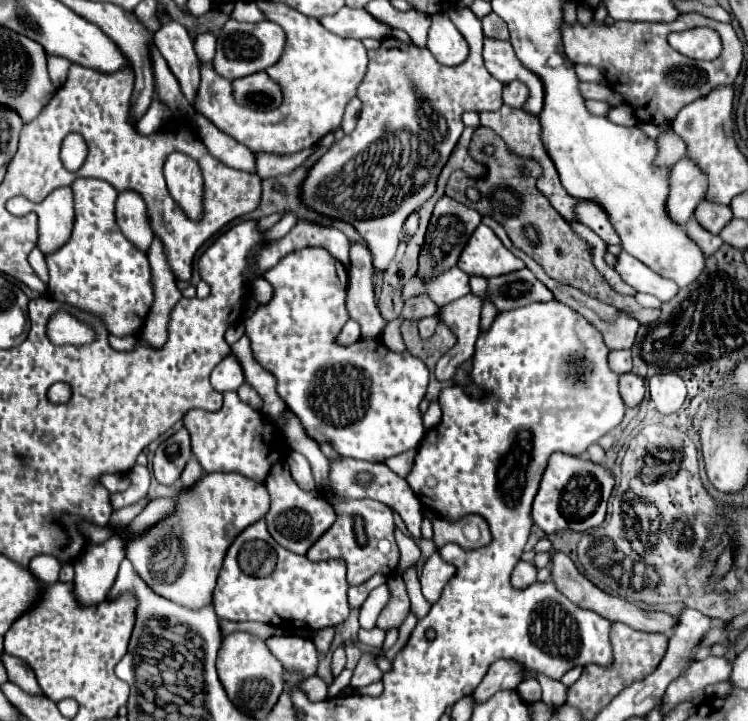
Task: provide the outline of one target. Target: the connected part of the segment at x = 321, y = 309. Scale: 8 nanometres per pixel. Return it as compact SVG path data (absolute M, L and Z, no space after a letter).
M303 248L299 252L293 252L293 254L287 254L283 256L283 260L279 260L277 266L273 266L271 270L265 272L265 280L273 286L273 298L269 304L265 306L259 306L251 318L245 320L245 334L249 336L251 340L251 348L253 348L253 354L257 358L257 362L267 368L275 378L277 378L277 392L279 396L285 400L287 408L293 410L305 432L315 440L315 442L329 442L341 456L347 456L347 458L357 458L357 460L367 460L367 462L385 462L389 460L391 456L399 456L401 452L405 450L411 450L411 448L417 448L423 440L423 434L425 434L425 428L423 428L423 414L419 412L419 404L421 400L425 398L425 390L427 390L427 380L429 380L429 370L427 366L411 356L409 352L403 352L403 354L395 354L391 352L381 338L361 338L357 340L355 344L351 346L337 346L335 344L335 336L341 332L341 328L345 326L345 322L349 320L347 316L347 310L345 310L345 292L347 292L347 268L335 260L331 256L331 252L327 252L325 248Z

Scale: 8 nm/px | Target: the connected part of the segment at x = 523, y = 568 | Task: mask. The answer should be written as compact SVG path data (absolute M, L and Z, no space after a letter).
M519 562L513 570L513 576L511 576L511 582L515 588L525 588L529 584L533 584L537 578L537 566L531 564L531 562Z

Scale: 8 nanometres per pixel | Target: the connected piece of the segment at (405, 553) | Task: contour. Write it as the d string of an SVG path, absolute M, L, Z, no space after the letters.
M395 530L395 540L397 540L397 546L399 546L399 566L397 566L397 574L403 576L405 570L409 570L411 566L417 564L419 556L421 556L421 550L419 546L415 544L413 538L405 536L401 530Z

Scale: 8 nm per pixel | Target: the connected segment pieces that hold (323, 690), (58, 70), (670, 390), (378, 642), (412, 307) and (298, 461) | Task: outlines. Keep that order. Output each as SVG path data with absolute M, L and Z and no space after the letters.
M313 676L313 678L305 680L303 682L303 690L307 692L309 700L313 700L313 702L327 700L327 696L329 696L329 686L319 676Z
M47 56L47 60L49 60L47 66L49 66L51 82L55 84L55 88L59 88L65 82L65 78L67 78L67 72L69 72L71 62L69 60L63 60L59 56Z
M655 374L649 380L651 400L661 414L673 414L685 402L685 382L677 374Z
M377 627L372 630L360 628L358 632L358 639L364 644L373 647L382 647L385 639L385 631Z
M419 296L419 298L411 298L407 300L403 312L401 312L401 320L421 320L421 318L429 318L435 316L439 307L433 304L432 300Z
M292 451L292 478L305 491L315 490L313 474L309 468L309 462L303 458L303 455Z

